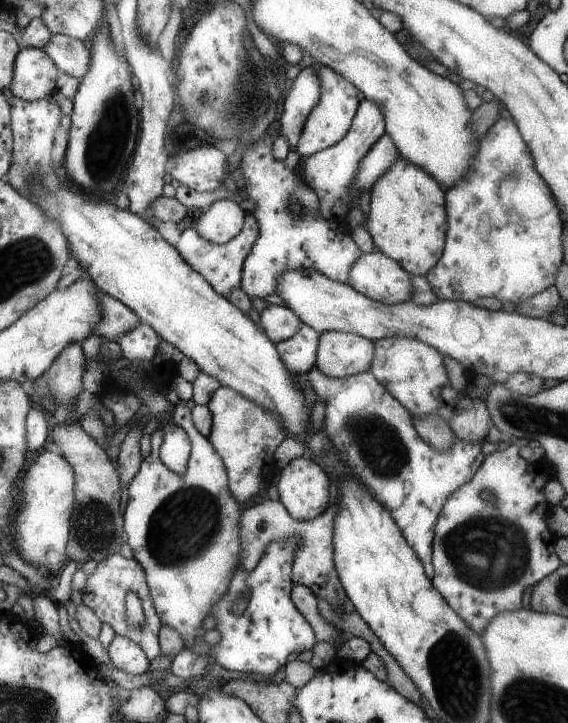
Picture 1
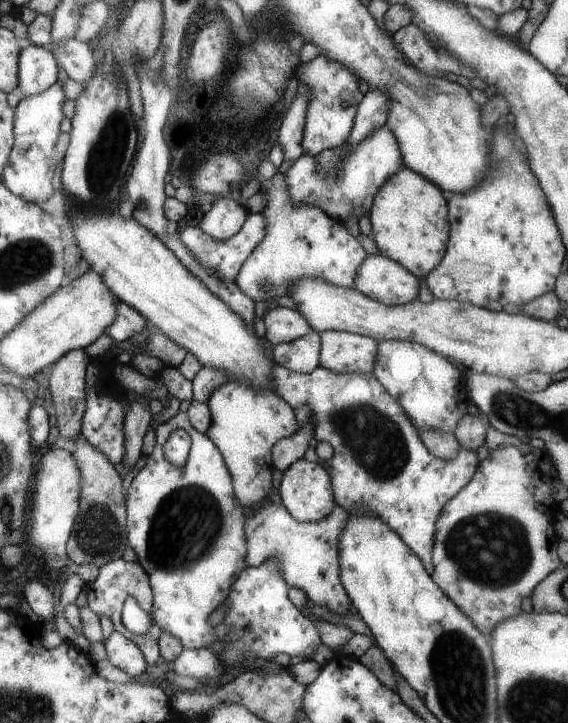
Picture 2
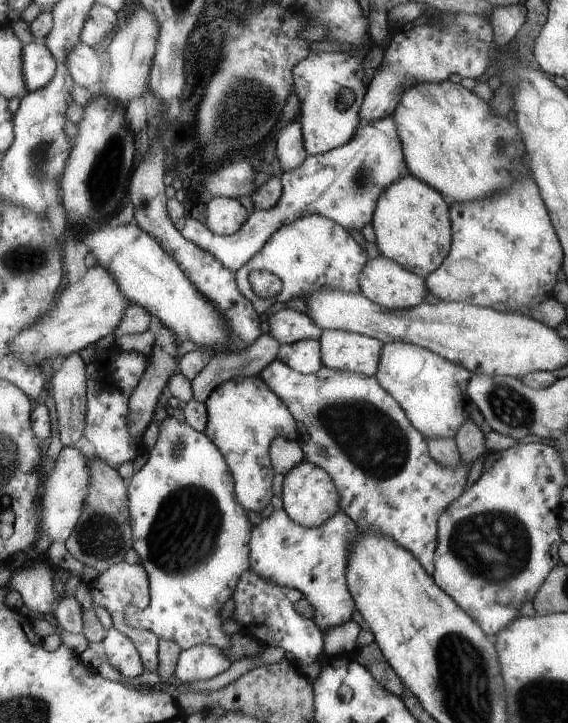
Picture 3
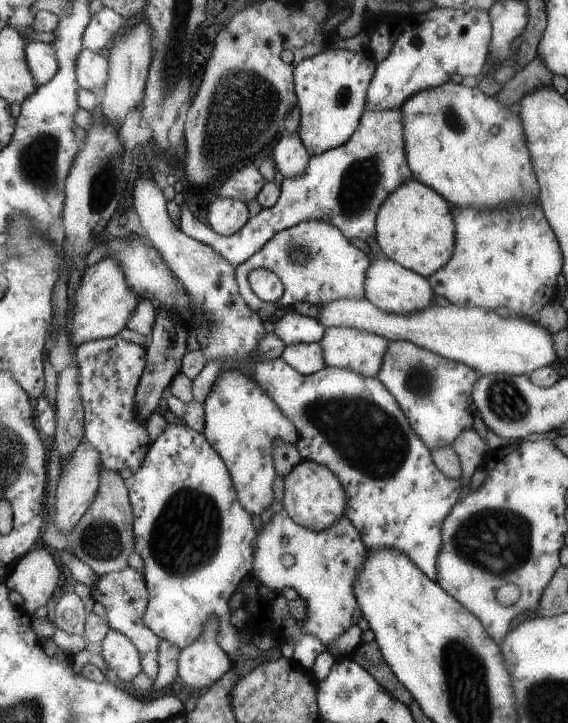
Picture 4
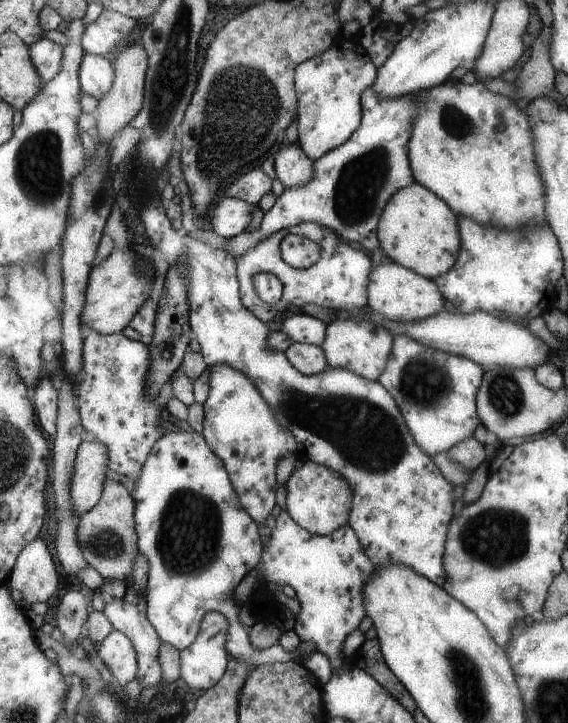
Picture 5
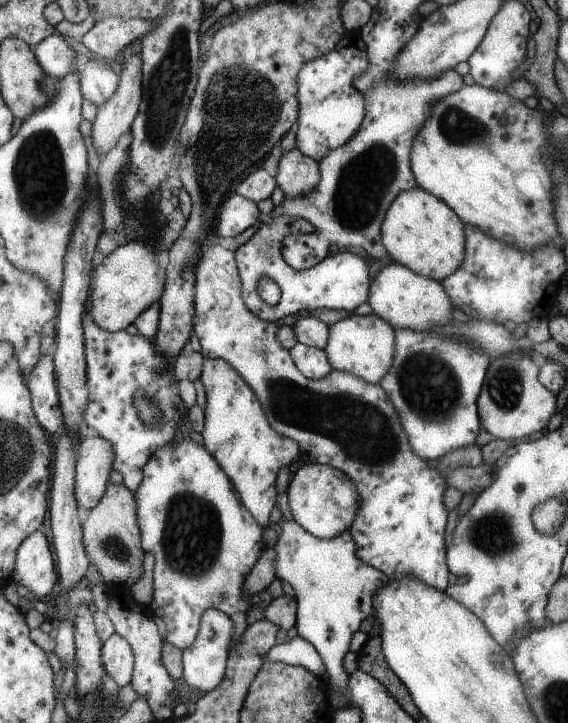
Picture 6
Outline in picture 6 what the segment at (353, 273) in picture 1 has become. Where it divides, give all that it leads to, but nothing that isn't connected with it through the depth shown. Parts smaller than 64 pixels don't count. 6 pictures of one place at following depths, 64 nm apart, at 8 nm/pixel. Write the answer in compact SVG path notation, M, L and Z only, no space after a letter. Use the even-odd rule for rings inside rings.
M385 264L379 274L373 278L373 284L369 286L369 300L371 312L385 320L393 330L411 330L411 332L425 332L431 326L445 324L447 320L453 320L451 310L453 302L449 300L449 294L441 286L441 282L423 278L413 274L409 268L403 268L399 264Z

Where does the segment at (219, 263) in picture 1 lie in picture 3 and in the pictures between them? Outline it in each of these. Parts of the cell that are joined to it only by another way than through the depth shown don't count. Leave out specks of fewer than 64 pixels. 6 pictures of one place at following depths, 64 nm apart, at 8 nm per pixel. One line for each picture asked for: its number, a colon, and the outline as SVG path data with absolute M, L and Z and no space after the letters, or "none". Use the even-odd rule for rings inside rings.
2: M261 212L259 214L251 214L247 218L243 230L239 234L235 234L233 238L225 240L225 242L215 240L209 234L205 234L201 226L187 226L183 230L183 234L179 234L179 236L181 236L183 244L189 248L189 252L193 256L197 256L197 260L203 264L203 268L207 268L207 270L223 276L225 282L237 282L237 276L241 274L245 262L249 262L249 258L253 258L253 252L257 250L257 246L261 246L261 242L267 238L267 232L265 232L267 226L265 226L265 222L267 222L265 214L261 214Z
3: M391 116L381 118L381 122L363 122L359 124L357 134L345 142L345 146L329 150L323 156L309 156L299 168L283 172L283 198L279 204L271 210L251 214L249 222L245 222L237 234L227 238L217 236L207 228L207 224L191 218L185 222L183 236L197 244L199 250L203 248L207 254L213 254L213 258L217 258L223 266L239 272L257 252L263 250L275 230L305 214L323 214L347 232L361 232L363 226L373 222L373 210L377 210L381 194L385 194L385 190L389 190L389 186L393 186L393 182L397 182L401 176L405 178L405 174L409 174L409 168L405 164L397 122Z

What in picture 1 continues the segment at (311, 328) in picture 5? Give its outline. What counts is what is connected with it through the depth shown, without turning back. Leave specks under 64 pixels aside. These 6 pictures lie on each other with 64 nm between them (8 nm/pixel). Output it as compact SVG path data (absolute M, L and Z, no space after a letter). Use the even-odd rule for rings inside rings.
M267 306L261 312L261 326L265 334L279 346L281 342L293 338L305 322L287 306Z

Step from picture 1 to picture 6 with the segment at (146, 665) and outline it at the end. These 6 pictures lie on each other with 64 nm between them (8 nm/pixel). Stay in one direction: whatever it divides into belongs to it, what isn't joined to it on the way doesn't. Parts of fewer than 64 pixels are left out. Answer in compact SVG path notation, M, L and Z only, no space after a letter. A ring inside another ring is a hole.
M113 634L105 646L103 646L103 660L107 674L115 680L119 688L133 682L135 676L135 652L129 644L129 640L121 634Z

